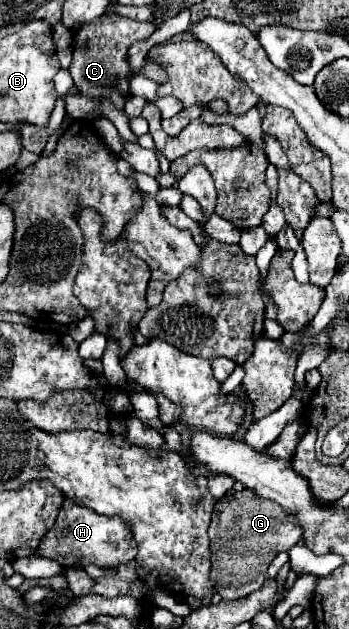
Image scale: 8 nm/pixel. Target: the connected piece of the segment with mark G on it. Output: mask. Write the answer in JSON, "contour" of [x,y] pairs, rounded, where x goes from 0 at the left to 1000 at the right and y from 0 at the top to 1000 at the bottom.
{"contour":[[[699,777],[673,785],[656,785],[633,795],[622,795],[605,820],[599,836],[599,859],[605,859],[605,909],[599,922],[616,928],[616,941],[633,944],[639,957],[673,957],[679,951],[713,948],[725,938],[742,938],[765,919],[765,900],[777,897],[782,884],[794,878],[822,878],[834,868],[862,862],[862,843],[834,833],[828,824],[817,824],[805,804],[785,798],[736,792],[719,782]]]}

